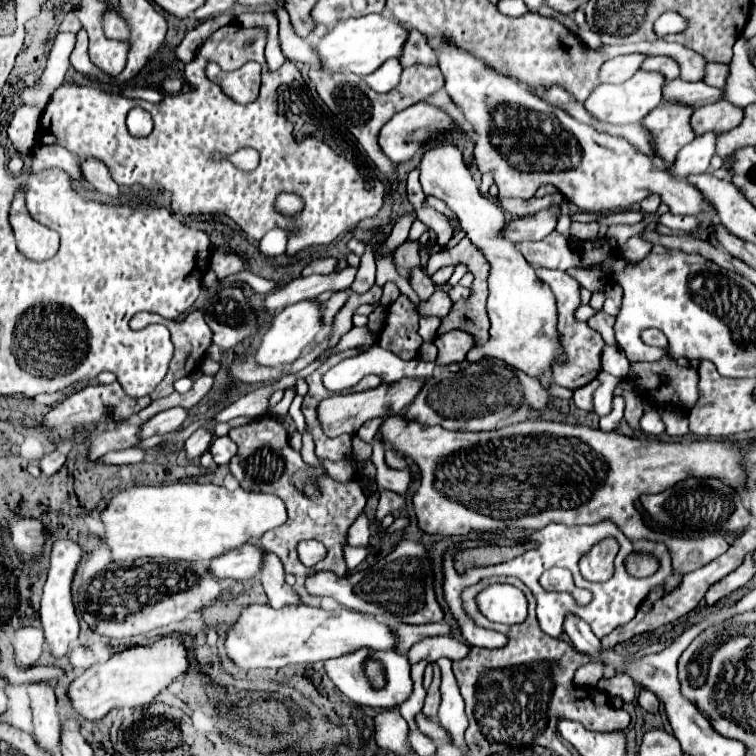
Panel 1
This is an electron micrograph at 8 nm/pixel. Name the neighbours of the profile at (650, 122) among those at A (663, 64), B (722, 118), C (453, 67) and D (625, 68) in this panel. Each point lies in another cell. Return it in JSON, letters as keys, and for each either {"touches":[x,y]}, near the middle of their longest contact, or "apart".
{"A":"apart","B":{"touches":[691,125]},"C":{"touches":[660,168]},"D":"apart"}

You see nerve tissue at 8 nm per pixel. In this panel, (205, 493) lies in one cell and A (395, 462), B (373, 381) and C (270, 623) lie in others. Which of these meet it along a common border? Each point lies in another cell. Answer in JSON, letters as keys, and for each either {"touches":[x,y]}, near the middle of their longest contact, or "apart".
{"A":"apart","B":"apart","C":"apart"}

